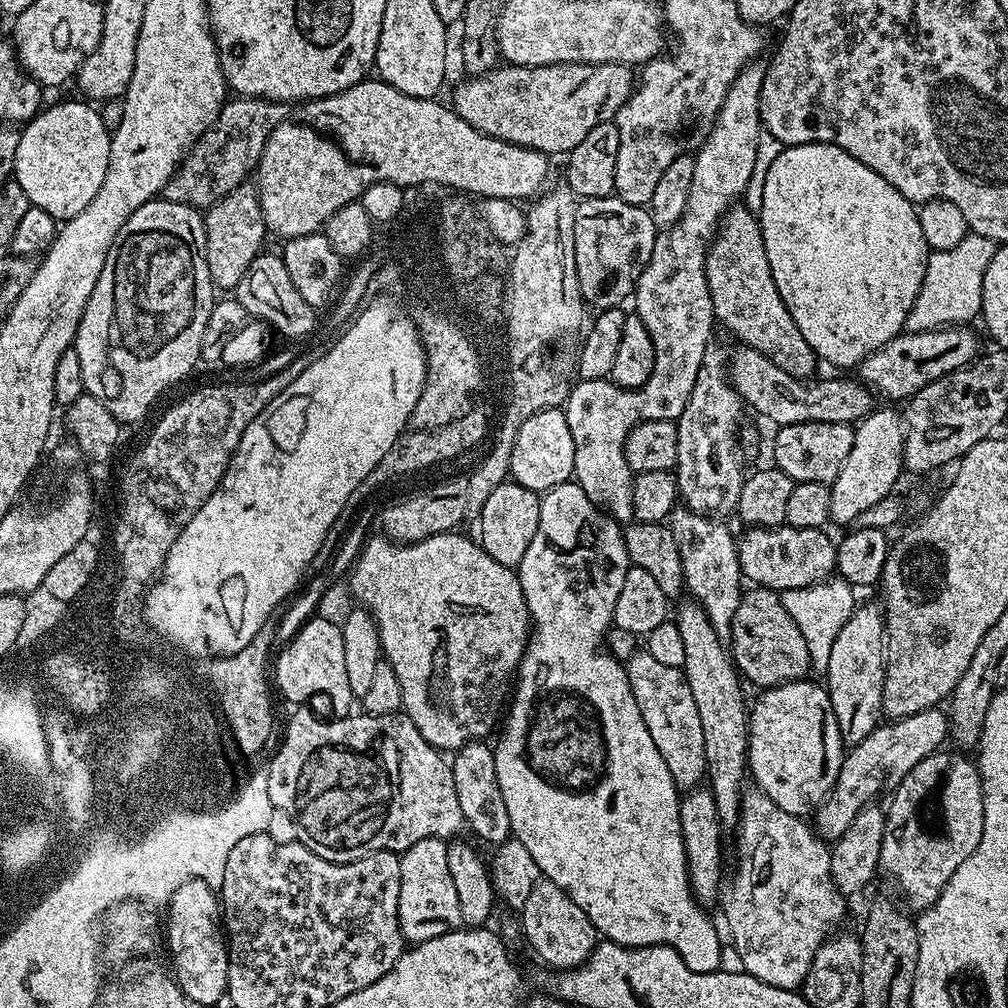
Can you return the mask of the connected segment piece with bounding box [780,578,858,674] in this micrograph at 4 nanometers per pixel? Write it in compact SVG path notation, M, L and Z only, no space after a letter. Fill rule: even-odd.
M829 578L805 588L795 588L780 593L782 606L786 606L786 614L794 618L798 630L802 630L802 638L806 638L806 650L810 650L811 671L827 673L830 666L830 649L834 647L834 638L838 638L838 630L846 626L846 622L858 607L858 599L853 585L843 578Z

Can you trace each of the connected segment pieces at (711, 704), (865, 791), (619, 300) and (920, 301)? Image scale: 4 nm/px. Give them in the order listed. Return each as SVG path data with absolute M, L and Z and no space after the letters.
M685 599L685 604L680 609L675 609L674 619L678 631L682 633L682 647L686 649L686 662L683 674L686 682L690 682L690 694L694 694L694 702L698 706L698 718L702 722L702 742L706 746L706 773L707 787L714 794L714 806L718 806L718 818L725 829L735 829L740 822L740 797L746 791L744 776L749 775L748 770L748 714L749 705L744 704L744 694L740 690L742 678L732 663L729 649L725 641L718 638L714 626L710 626L710 618L706 618L706 610L695 600Z
M937 706L901 720L881 723L873 732L866 734L862 742L851 745L845 751L835 788L814 813L814 828L820 839L834 842L842 838L850 822L854 822L858 810L880 798L876 796L883 792L888 794L895 790L902 778L906 778L906 774L910 774L910 770L922 762L922 758L941 751L948 739L948 714L943 707Z
M615 194L589 200L581 199L574 214L574 266L585 305L592 307L593 304L593 309L596 310L623 305L623 300L627 301L633 295L643 268L650 262L657 233L656 223L647 207L621 200Z
M969 234L950 250L929 251L926 278L922 278L922 290L918 290L918 298L914 298L904 331L933 332L935 328L971 325L971 320L980 316L982 278L986 278L986 266L990 266L997 247L995 240Z

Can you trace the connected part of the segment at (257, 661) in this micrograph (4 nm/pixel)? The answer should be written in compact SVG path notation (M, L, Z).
M283 603L278 605L272 612L272 617L262 622L262 630L250 638L250 643L244 646L238 654L233 656L222 656L211 661L208 668L208 680L216 691L216 700L224 711L224 720L236 739L236 744L252 756L264 748L264 743L272 736L272 696L268 693L270 688L270 656L268 651L272 648L272 642L277 639L276 631L287 614L289 605Z

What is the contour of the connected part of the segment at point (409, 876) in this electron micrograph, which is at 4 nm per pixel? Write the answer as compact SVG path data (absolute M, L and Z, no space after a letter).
M422 838L405 852L399 853L402 886L398 890L398 922L405 941L421 944L461 927L458 894L446 863L448 844L438 838Z

